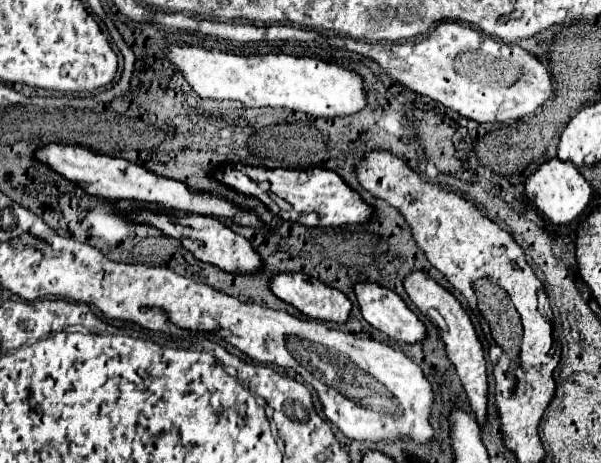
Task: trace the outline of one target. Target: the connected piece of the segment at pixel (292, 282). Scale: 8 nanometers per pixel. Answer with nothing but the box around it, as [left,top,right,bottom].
[271,273,351,323]

